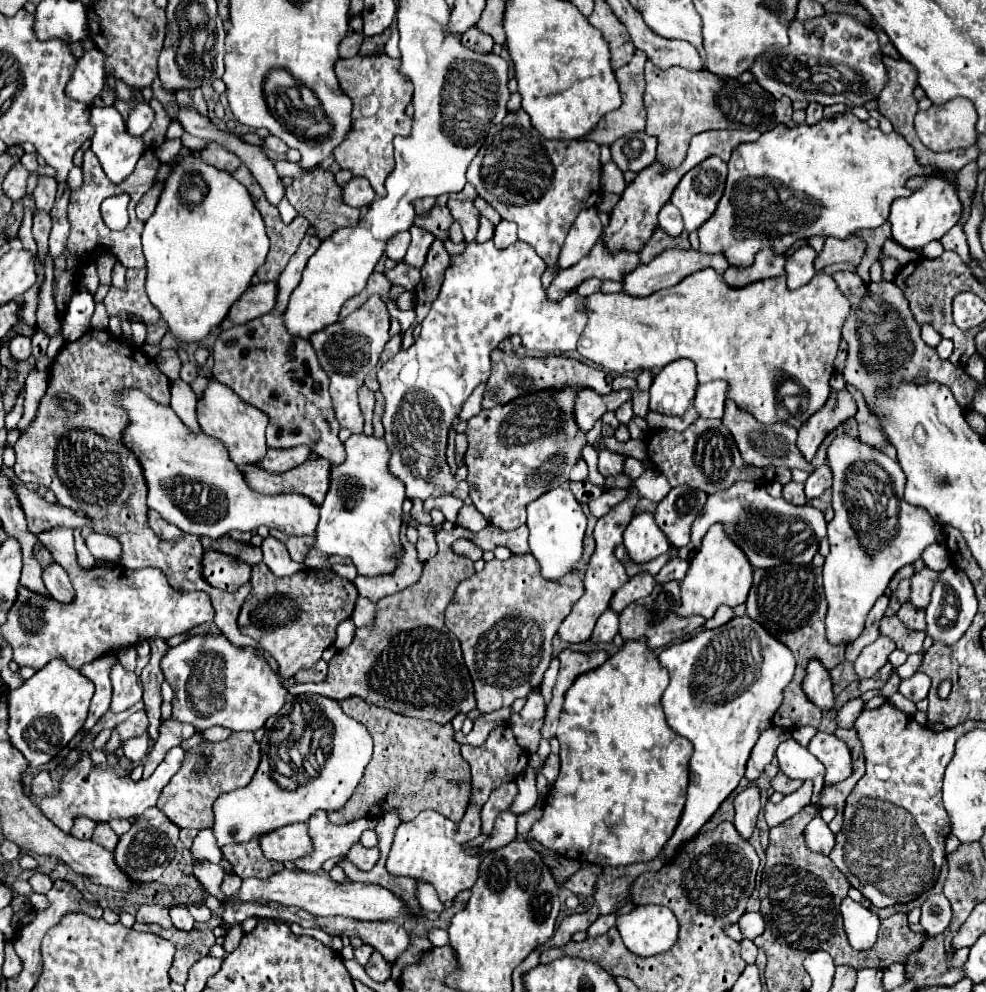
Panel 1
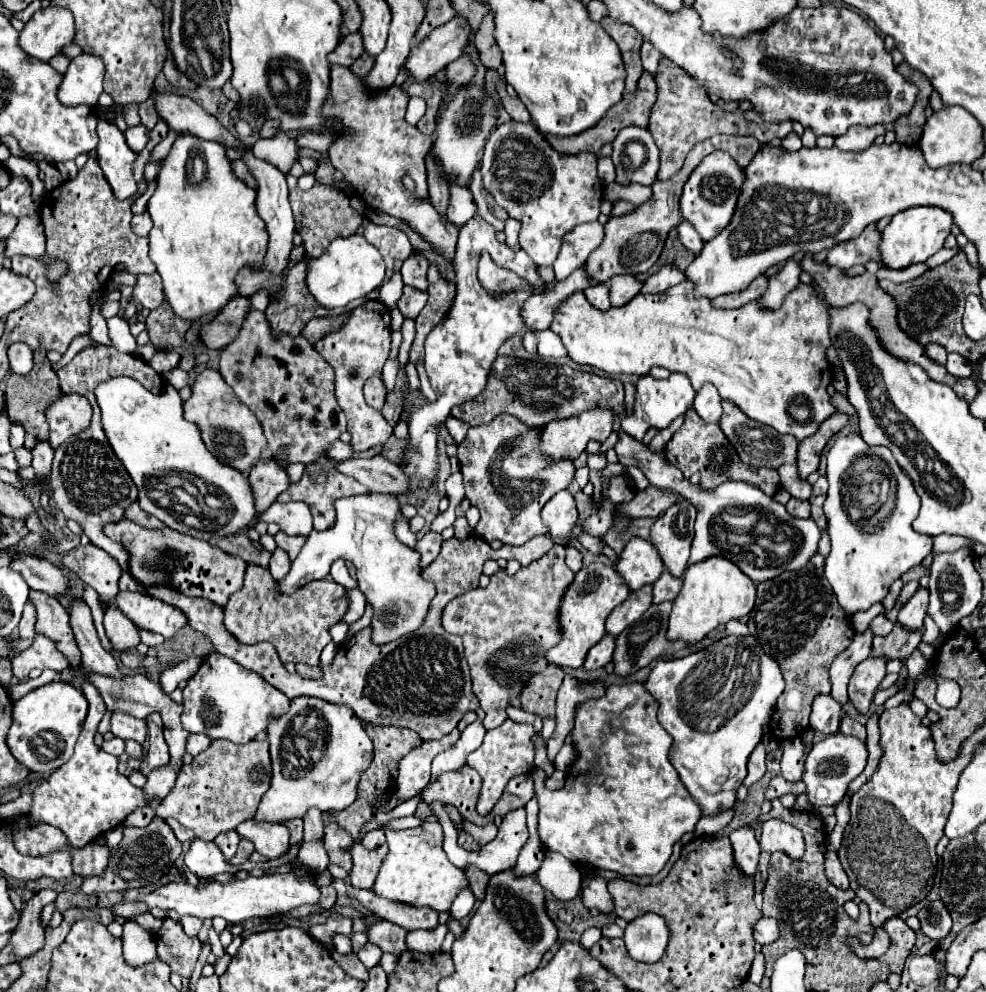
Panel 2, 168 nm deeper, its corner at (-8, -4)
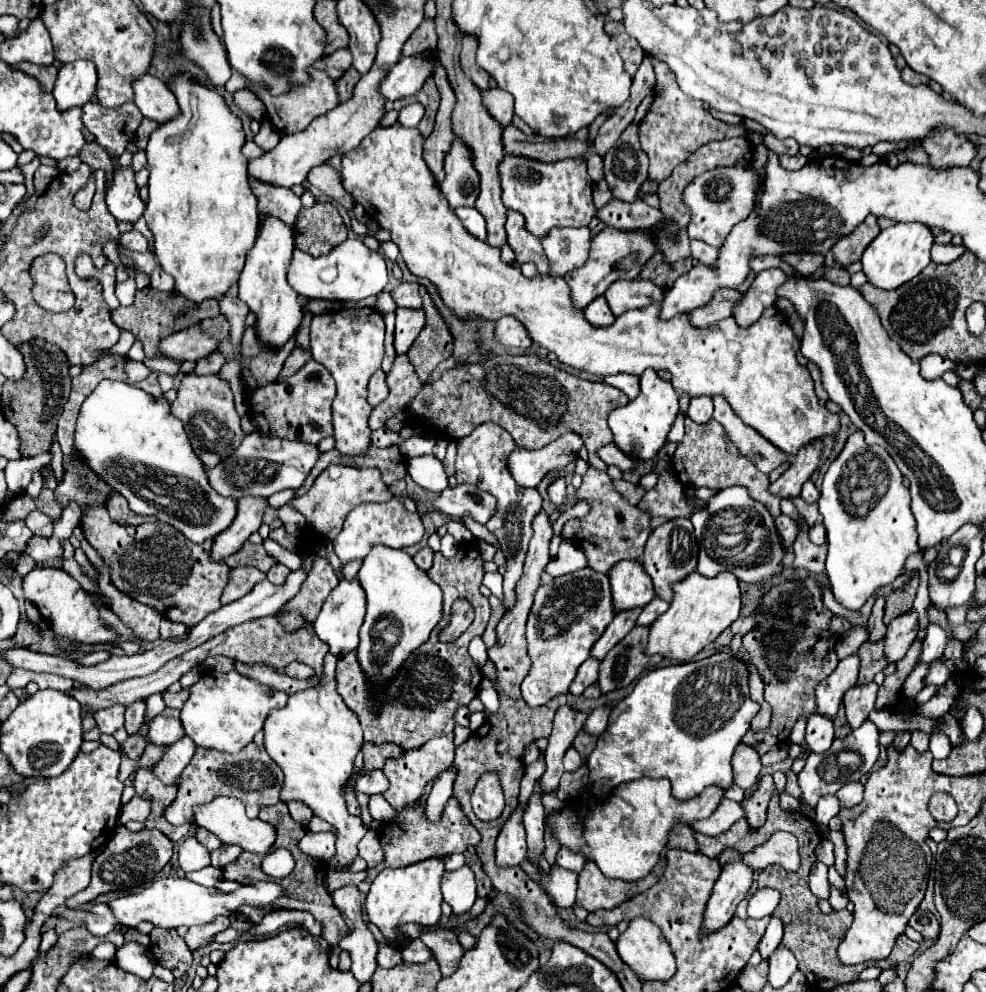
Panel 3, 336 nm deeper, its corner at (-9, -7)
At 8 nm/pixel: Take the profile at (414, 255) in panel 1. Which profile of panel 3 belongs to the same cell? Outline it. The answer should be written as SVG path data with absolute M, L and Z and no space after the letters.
M401 282L397 288L393 288L391 298L395 300L397 308L409 308L409 310L417 310L421 308L421 296L419 296L419 284L405 284Z

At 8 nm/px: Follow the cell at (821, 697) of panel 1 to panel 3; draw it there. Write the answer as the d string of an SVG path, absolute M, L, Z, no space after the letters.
M811 716L809 722L807 722L807 730L805 730L805 742L807 742L807 748L809 752L815 752L815 754L821 754L821 752L827 752L831 748L831 742L833 742L833 722L825 716Z

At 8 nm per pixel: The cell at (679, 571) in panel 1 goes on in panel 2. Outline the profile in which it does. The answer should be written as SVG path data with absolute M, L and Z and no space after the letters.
M668 571L660 575L660 579L654 583L654 603L662 601L674 601L676 595L680 593L682 577L672 577Z

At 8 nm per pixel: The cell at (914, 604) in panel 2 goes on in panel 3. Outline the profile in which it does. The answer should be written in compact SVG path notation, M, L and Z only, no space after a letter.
M911 610L903 616L897 616L889 626L887 626L887 634L885 634L885 658L887 662L899 662L909 646L913 644L915 636L919 630L919 622L917 622L917 612Z

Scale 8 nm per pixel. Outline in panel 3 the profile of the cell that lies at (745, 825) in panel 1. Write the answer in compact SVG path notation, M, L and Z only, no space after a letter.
M741 860L723 868L719 880L713 886L713 894L703 914L701 936L717 932L733 918L733 912L737 904L745 898L747 890L751 888L751 882L753 882L753 870L747 868Z

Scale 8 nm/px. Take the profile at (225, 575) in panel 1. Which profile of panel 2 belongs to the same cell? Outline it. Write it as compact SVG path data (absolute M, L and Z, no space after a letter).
M130 519L106 525L104 533L122 543L130 551L130 569L140 585L172 585L184 595L206 597L216 605L226 605L228 597L240 589L246 573L246 563L232 557L206 541L176 533L174 529L144 529Z

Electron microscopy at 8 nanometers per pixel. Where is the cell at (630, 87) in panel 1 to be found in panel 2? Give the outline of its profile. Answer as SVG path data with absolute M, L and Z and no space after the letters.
M642 73L640 81L638 81L638 87L634 93L628 93L624 91L624 97L622 101L606 113L606 117L592 129L584 131L584 133L578 133L574 137L556 137L556 135L546 135L546 139L550 141L550 145L558 151L558 153L582 153L582 151L588 151L588 153L600 153L600 147L604 143L612 143L616 133L624 127L630 127L630 125L638 125L638 127L646 127L648 125L648 117L650 117L650 109L652 105L656 103L656 83L654 83L654 75L652 73Z

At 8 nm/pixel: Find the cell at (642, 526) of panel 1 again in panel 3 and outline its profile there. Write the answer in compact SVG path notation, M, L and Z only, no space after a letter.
M621 560L609 570L613 610L633 610L647 606L653 598L651 578L645 574L641 562L637 560Z

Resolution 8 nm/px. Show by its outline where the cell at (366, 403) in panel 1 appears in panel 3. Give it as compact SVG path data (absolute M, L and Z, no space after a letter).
M379 368L371 380L369 380L369 404L377 406L381 400L387 398L387 384L385 384L385 372Z

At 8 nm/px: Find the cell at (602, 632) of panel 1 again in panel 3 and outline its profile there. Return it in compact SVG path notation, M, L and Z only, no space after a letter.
M595 658L585 660L585 662L581 664L581 668L577 670L577 676L575 676L573 684L569 686L569 692L575 694L575 696L583 694L583 690L585 690L587 686L591 686L591 684L597 682L597 676L599 676L599 660L595 660Z

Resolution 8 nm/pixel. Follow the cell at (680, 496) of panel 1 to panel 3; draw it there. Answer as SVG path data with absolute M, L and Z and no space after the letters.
M673 518L673 520L667 520L665 524L661 524L659 528L655 528L645 544L645 554L641 558L645 572L653 580L655 596L669 602L671 600L671 586L679 580L685 580L691 572L697 570L697 554L699 554L699 546L693 536L693 524L689 520Z

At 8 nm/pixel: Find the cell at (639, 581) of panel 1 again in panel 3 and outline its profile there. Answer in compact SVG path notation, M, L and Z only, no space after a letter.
M627 610L627 612L619 612L613 622L609 624L609 628L603 632L603 636L597 640L597 644L593 644L593 652L591 652L591 658L595 660L603 660L605 654L617 644L621 642L629 632L631 628L635 626L637 622L637 616L639 616L641 610Z

